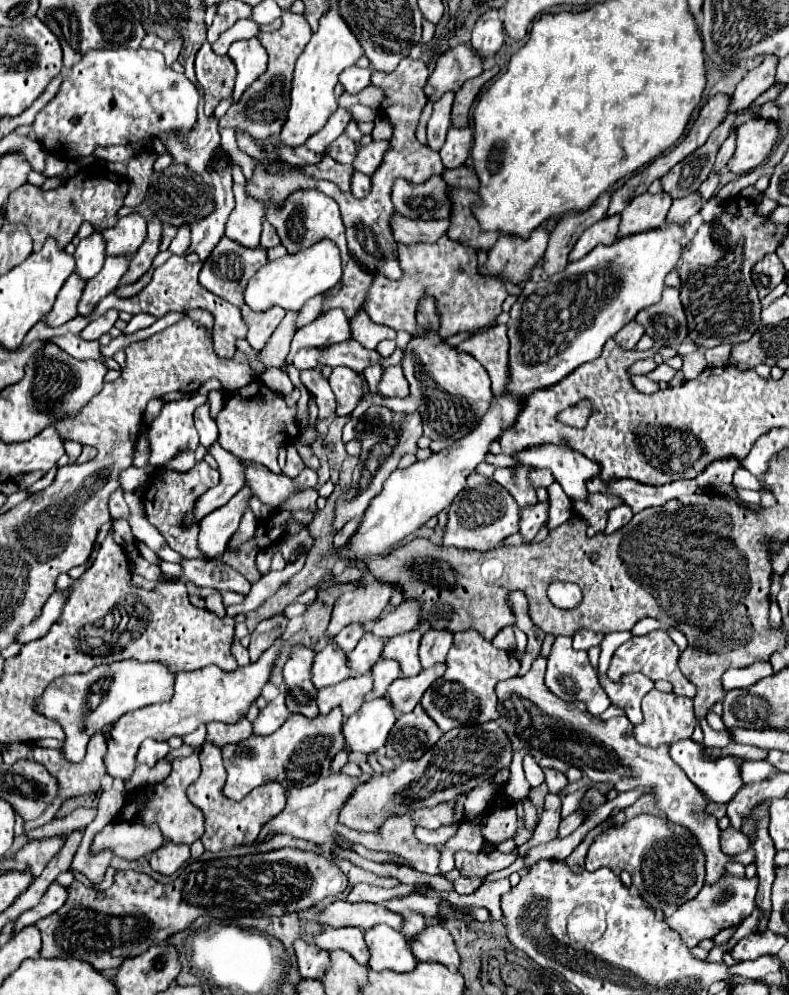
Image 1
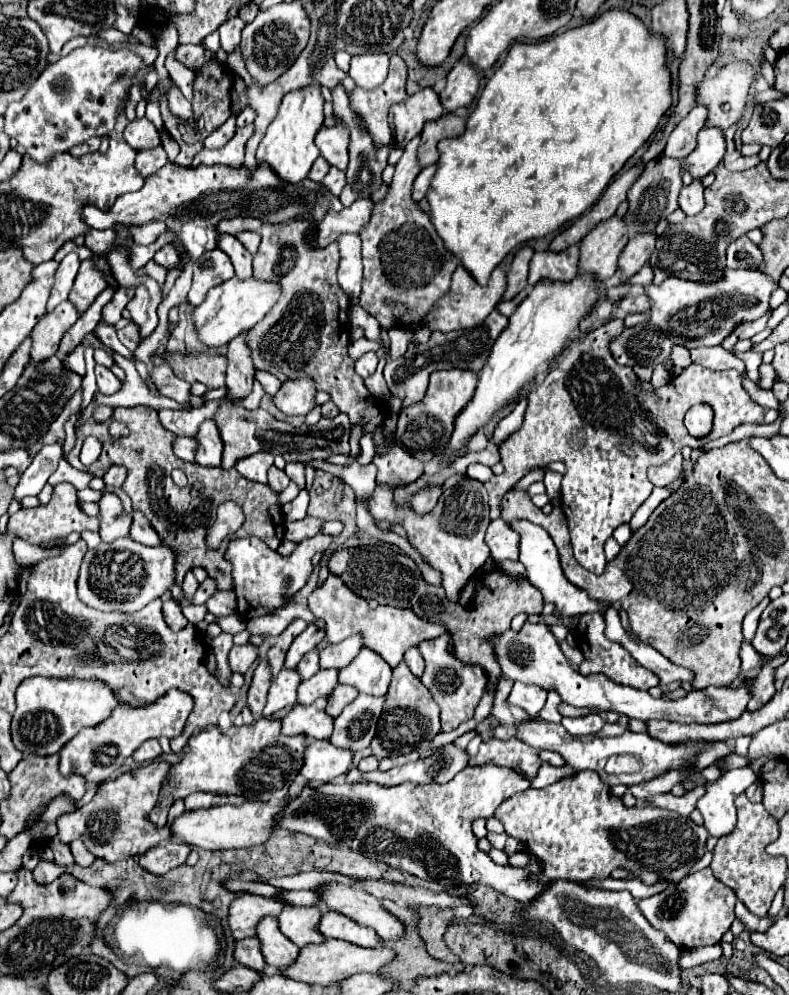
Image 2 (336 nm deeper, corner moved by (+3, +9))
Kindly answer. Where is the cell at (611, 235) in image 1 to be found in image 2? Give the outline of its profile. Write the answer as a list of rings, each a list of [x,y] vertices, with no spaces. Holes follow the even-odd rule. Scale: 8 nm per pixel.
[[[572,245],[566,251],[560,253],[534,253],[530,259],[530,271],[528,271],[528,285],[536,285],[540,281],[562,281],[568,283],[576,277],[578,269],[578,245]]]

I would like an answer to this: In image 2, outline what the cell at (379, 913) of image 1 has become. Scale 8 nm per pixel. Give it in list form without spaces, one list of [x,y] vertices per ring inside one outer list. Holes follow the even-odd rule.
[[[248,893],[236,897],[228,909],[228,925],[230,925],[232,937],[236,941],[254,937],[254,925],[258,925],[258,921],[266,917],[266,913],[272,913],[274,917],[278,917],[282,907],[284,907],[282,901],[272,897],[258,897]]]

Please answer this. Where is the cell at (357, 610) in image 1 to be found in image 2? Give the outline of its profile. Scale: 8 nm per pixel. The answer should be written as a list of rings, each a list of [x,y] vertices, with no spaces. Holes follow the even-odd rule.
[[[314,623],[314,625],[308,625],[290,645],[288,653],[286,653],[286,661],[284,661],[284,667],[286,669],[294,669],[298,665],[298,661],[308,653],[312,651],[320,641],[324,639],[324,631],[320,627],[320,623]]]

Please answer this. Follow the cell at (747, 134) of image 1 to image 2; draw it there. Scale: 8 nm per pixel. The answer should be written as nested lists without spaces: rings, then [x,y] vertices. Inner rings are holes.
[[[702,129],[698,133],[694,151],[688,157],[684,157],[680,163],[694,179],[702,179],[720,163],[724,153],[726,153],[726,143],[724,143],[722,131]]]

